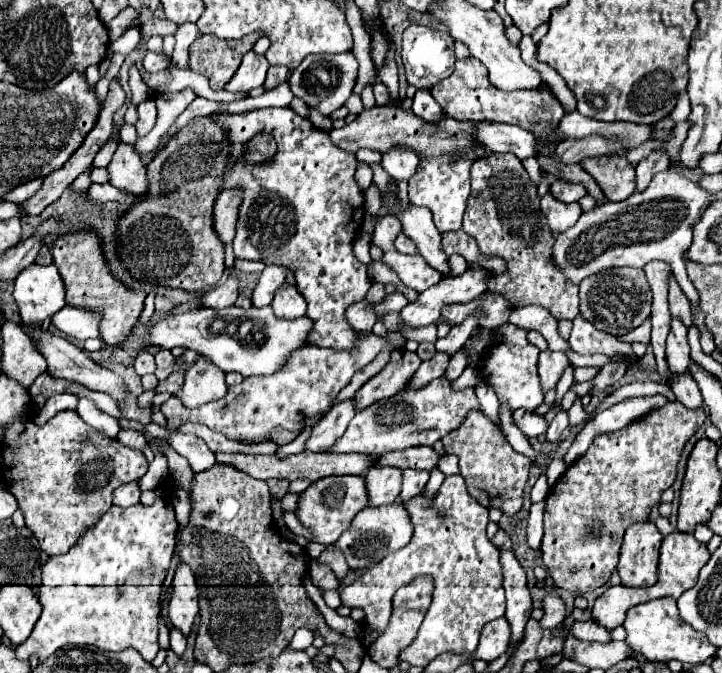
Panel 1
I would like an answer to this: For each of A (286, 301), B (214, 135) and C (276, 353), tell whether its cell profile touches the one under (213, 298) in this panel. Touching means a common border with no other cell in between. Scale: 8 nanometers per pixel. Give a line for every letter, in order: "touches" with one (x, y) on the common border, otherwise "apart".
A: apart
B: touches (212, 286)
C: touches (215, 308)

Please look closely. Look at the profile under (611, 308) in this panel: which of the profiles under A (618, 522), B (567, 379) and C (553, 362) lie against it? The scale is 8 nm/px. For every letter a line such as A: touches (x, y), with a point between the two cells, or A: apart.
A: apart
B: apart
C: apart

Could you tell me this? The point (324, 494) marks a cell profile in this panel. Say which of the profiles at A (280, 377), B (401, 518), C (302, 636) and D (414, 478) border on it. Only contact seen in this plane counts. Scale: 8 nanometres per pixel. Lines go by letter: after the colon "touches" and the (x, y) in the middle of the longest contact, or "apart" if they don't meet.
A: apart
B: touches (350, 524)
C: apart
D: apart

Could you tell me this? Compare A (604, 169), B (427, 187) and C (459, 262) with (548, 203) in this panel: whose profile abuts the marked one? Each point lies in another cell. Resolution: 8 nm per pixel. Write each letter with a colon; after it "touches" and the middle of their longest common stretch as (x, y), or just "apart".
A: apart
B: apart
C: apart

